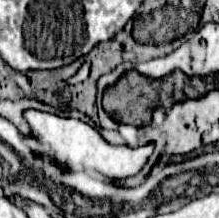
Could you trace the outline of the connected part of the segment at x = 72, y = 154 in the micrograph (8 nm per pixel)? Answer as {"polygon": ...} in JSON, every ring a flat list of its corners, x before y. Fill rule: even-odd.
{"polygon":[[33,108,25,110,23,116,25,116,27,124,31,126,31,132,39,144,39,150,35,152,35,156,43,156,45,150,49,150,47,156,57,160,57,164,65,164,65,168,73,166,75,160,81,166,87,166,93,162,93,170,105,172,111,178,129,178,129,176,135,176,145,166,145,162,149,160,149,156,153,152,153,142,147,142,137,148,131,148,125,144,113,146,93,126,89,126,87,122,83,122,79,118,59,116,53,112,41,112,41,110,33,110]]}

